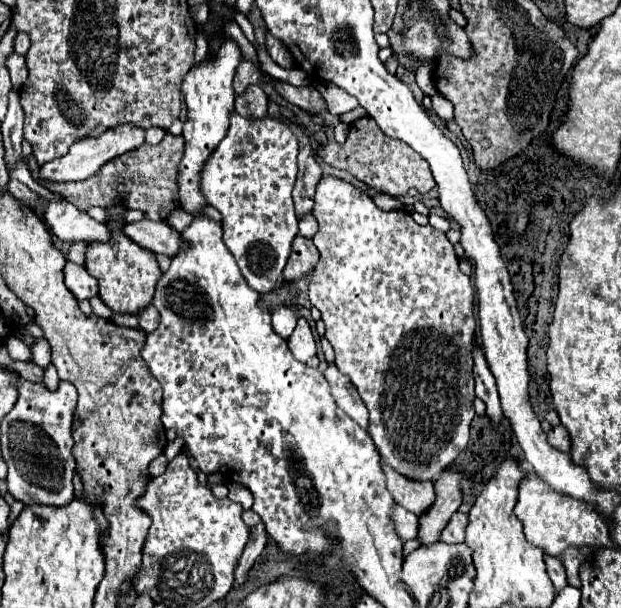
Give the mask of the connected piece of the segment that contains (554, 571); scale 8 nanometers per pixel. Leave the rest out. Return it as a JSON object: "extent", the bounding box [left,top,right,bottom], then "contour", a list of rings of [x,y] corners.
{"extent":[546,556,568,592],"contour":[[[546,556],[546,568],[548,568],[548,576],[556,588],[556,592],[560,592],[564,586],[568,586],[566,582],[566,570],[562,566],[560,560],[552,558],[552,556]]]}

